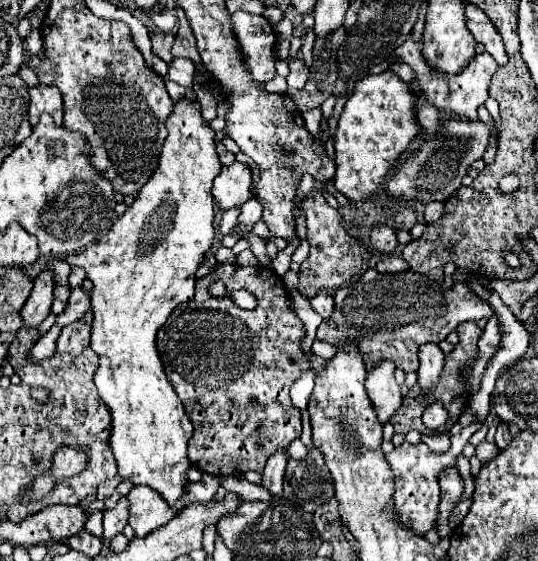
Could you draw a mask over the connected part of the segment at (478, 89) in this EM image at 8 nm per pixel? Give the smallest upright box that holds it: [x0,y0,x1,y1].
[392,36,498,120]

